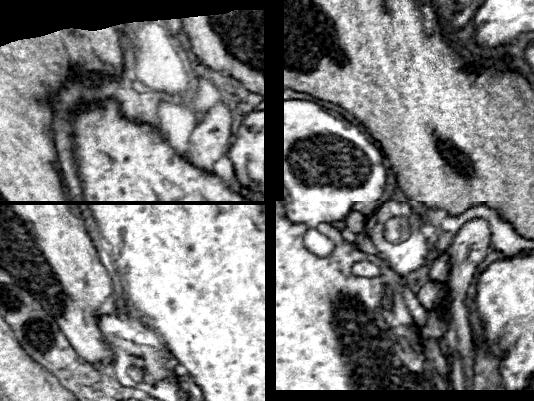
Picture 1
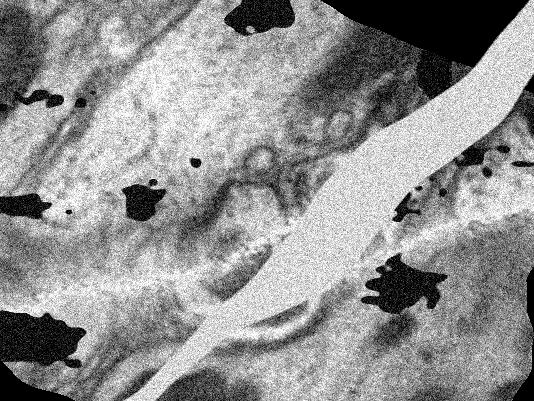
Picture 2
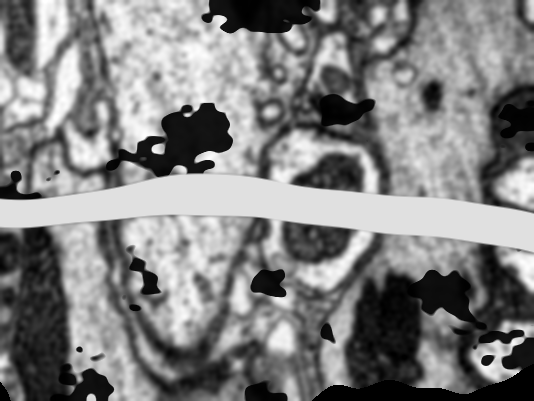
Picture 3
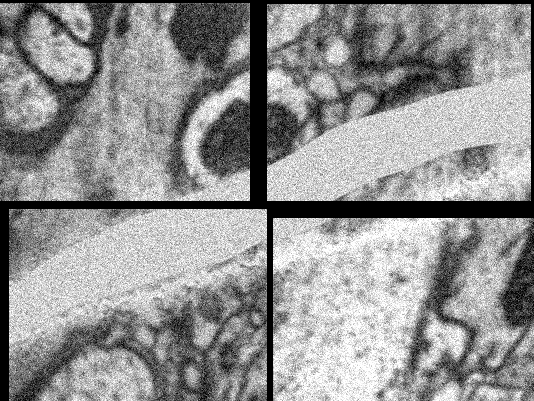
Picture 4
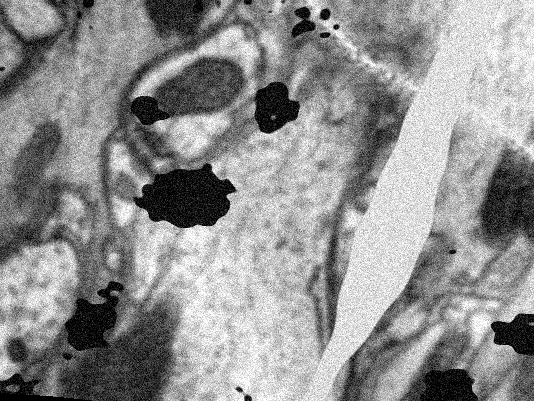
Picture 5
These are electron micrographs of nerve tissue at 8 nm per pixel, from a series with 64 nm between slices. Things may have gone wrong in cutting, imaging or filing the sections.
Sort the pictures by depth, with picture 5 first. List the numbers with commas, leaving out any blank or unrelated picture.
5, 4, 3, 2, 1

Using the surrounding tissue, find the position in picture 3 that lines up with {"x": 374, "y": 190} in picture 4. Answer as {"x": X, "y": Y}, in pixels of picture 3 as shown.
{"x": 229, "y": 260}

